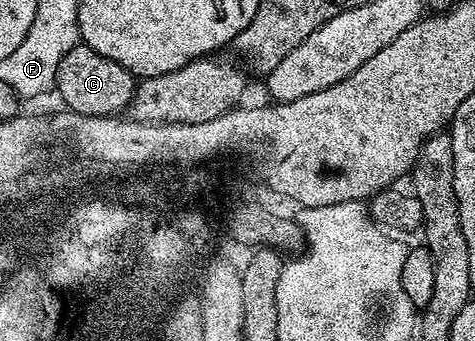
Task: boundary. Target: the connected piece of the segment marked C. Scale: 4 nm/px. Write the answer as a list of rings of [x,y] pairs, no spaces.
[[[78,44],[61,58],[57,66],[55,90],[65,102],[64,107],[74,114],[110,117],[128,107],[136,83],[135,76],[122,65],[100,56],[90,46]]]

